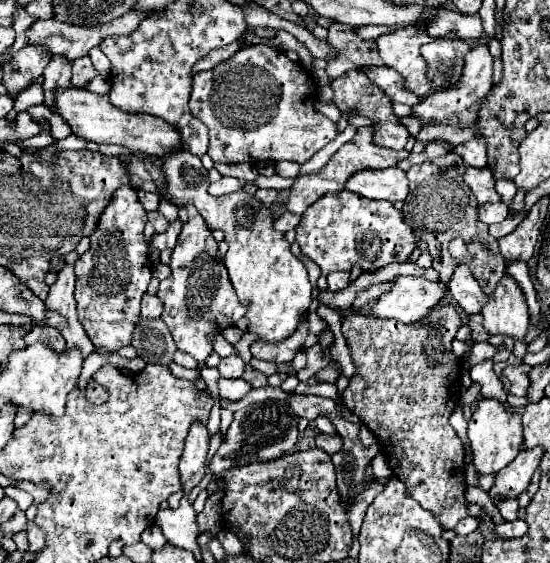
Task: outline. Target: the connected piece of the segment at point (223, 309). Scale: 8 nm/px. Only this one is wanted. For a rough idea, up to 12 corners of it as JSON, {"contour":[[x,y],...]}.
{"contour":[[199,211],[159,283],[161,321],[203,365],[215,331],[235,325],[237,299]]}

